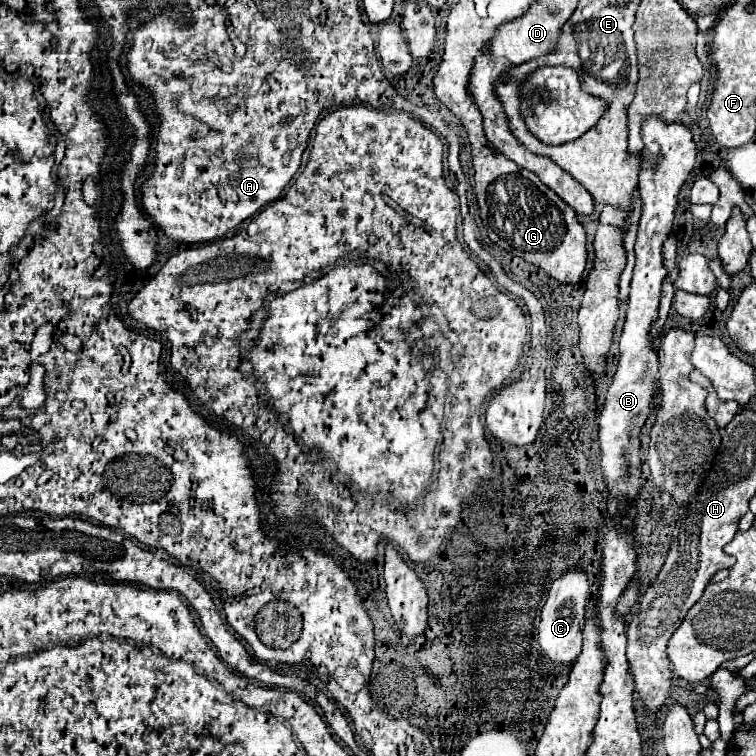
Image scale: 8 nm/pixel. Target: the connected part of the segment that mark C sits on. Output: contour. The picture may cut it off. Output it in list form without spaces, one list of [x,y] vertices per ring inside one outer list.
[[[573,566],[561,578],[557,578],[547,594],[547,600],[541,610],[540,621],[537,618],[537,648],[541,650],[541,662],[548,659],[556,664],[573,664],[581,652],[583,624],[585,624],[585,604],[589,596],[587,574]]]

